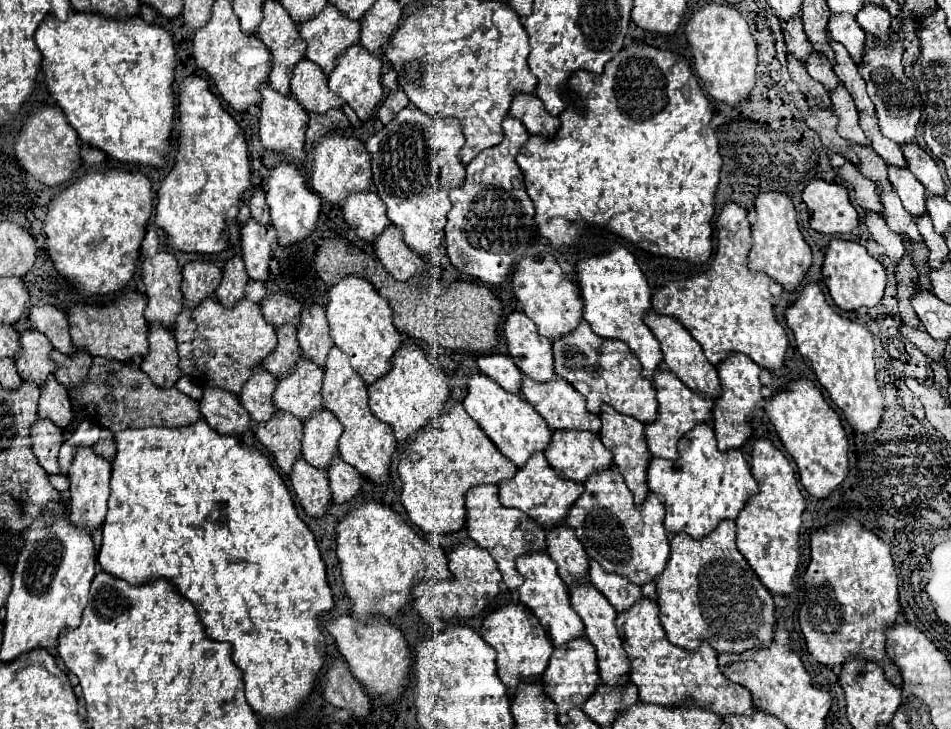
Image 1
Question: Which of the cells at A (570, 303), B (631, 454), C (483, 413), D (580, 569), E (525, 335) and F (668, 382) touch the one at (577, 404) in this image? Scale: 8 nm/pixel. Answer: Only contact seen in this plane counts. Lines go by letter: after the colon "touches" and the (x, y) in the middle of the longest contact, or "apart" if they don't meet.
A: apart
B: touches (601, 425)
C: touches (537, 412)
D: apart
E: touches (538, 381)
F: apart

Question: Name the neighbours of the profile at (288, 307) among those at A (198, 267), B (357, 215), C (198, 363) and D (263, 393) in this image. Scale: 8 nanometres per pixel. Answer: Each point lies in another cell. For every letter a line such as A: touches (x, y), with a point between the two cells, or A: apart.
A: apart
B: apart
C: touches (264, 317)
D: apart

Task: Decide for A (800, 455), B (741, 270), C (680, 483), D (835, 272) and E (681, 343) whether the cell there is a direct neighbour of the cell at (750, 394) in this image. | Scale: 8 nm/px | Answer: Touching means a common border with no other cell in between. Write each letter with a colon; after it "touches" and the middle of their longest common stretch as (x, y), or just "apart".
A: touches (763, 407)
B: touches (744, 355)
C: touches (716, 441)
D: apart
E: touches (720, 384)

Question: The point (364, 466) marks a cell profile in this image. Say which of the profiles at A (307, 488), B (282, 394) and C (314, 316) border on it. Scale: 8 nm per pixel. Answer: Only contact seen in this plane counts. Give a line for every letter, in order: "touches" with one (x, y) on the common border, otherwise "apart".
A: apart
B: touches (321, 389)
C: touches (326, 357)

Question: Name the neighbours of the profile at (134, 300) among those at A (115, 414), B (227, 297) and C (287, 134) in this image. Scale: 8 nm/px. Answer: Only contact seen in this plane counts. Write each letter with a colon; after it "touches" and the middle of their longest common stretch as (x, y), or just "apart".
A: touches (111, 359)
B: apart
C: apart

